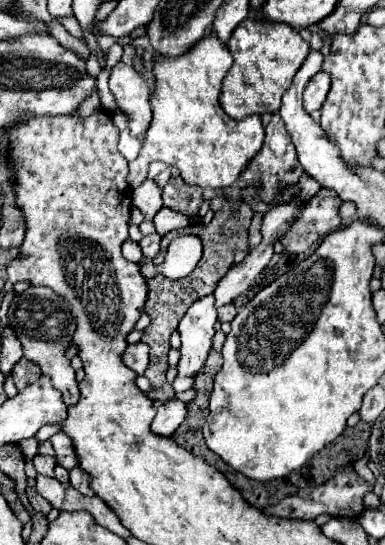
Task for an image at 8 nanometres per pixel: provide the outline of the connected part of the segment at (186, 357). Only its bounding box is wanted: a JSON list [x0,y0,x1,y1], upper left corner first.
[172,294,216,393]

